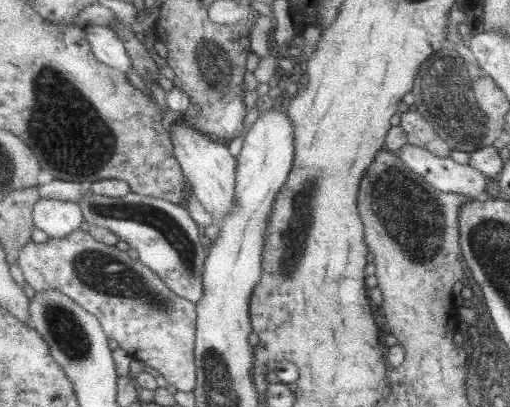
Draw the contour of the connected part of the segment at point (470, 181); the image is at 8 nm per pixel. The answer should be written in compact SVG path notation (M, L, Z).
M407 142L399 146L396 155L411 172L419 174L430 186L445 193L452 192L454 194L461 194L462 196L468 196L472 199L483 197L486 183L490 180L489 177L484 176L481 172L478 172L478 170L468 164L454 162L449 156L444 158L434 156L425 148L417 147Z

